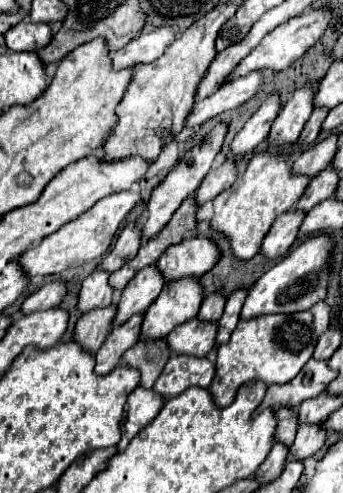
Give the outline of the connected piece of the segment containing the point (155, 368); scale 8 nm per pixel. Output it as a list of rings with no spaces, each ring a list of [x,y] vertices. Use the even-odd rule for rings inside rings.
[[[155,339],[155,341],[137,341],[131,349],[125,351],[123,363],[133,365],[141,371],[141,385],[145,389],[151,389],[161,375],[171,351],[167,353],[167,341]]]

